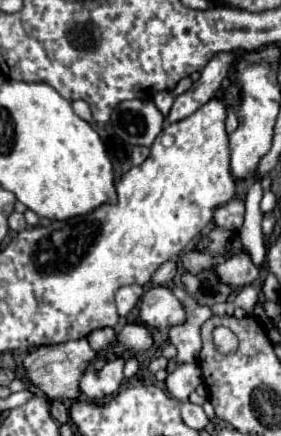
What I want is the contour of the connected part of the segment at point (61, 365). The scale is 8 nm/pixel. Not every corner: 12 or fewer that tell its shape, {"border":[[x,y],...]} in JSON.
{"border":[[88,339],[44,345],[22,361],[48,399],[78,401],[98,359]]}

